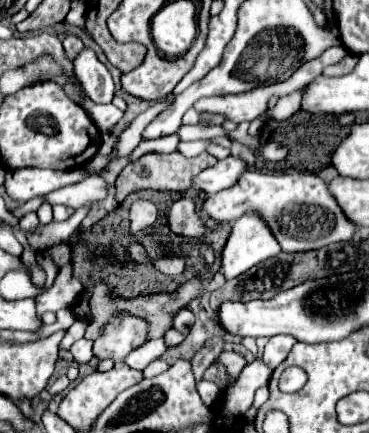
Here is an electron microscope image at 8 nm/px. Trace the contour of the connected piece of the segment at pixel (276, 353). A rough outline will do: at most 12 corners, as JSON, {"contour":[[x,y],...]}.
{"contour":[[276,335],[266,343],[262,361],[270,369],[286,359],[294,341]]}

